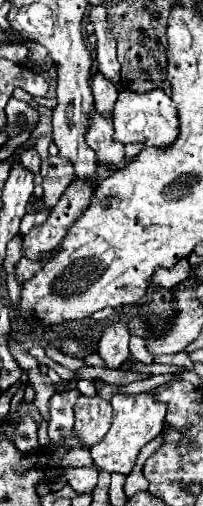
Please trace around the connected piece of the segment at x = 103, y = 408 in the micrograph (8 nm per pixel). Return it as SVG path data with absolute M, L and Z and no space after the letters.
M81 396L75 404L75 434L87 448L101 442L111 424L111 404L99 396Z

